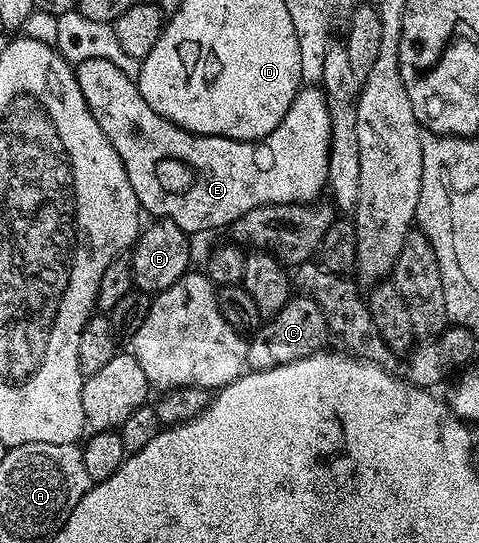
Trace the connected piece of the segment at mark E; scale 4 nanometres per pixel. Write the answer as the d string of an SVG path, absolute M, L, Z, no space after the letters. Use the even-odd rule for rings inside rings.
M81 60L74 67L74 76L92 117L96 117L96 125L100 125L104 137L112 141L112 149L116 149L116 153L120 153L120 161L124 161L139 208L154 219L172 221L187 233L210 231L213 227L226 229L241 215L248 213L248 209L273 203L313 203L321 196L318 195L321 191L327 190L330 114L326 95L317 86L306 85L299 90L288 113L284 113L284 121L280 121L268 137L243 141L215 135L194 135L160 117L160 113L144 101L137 82L126 77L111 61Z

